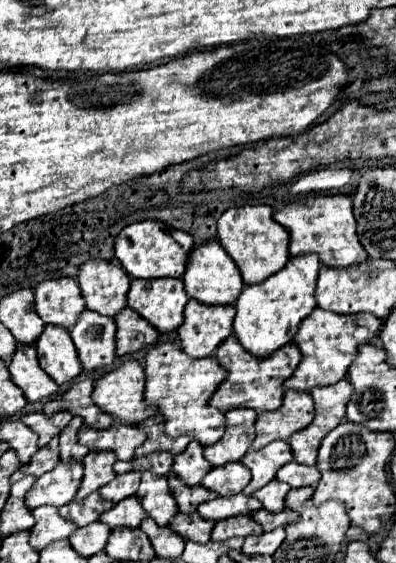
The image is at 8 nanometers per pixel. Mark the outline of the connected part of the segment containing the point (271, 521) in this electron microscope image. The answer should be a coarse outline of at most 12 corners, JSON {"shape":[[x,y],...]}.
{"shape":[[264,508],[250,515],[263,525],[264,532],[297,521],[287,508],[267,513]]}

